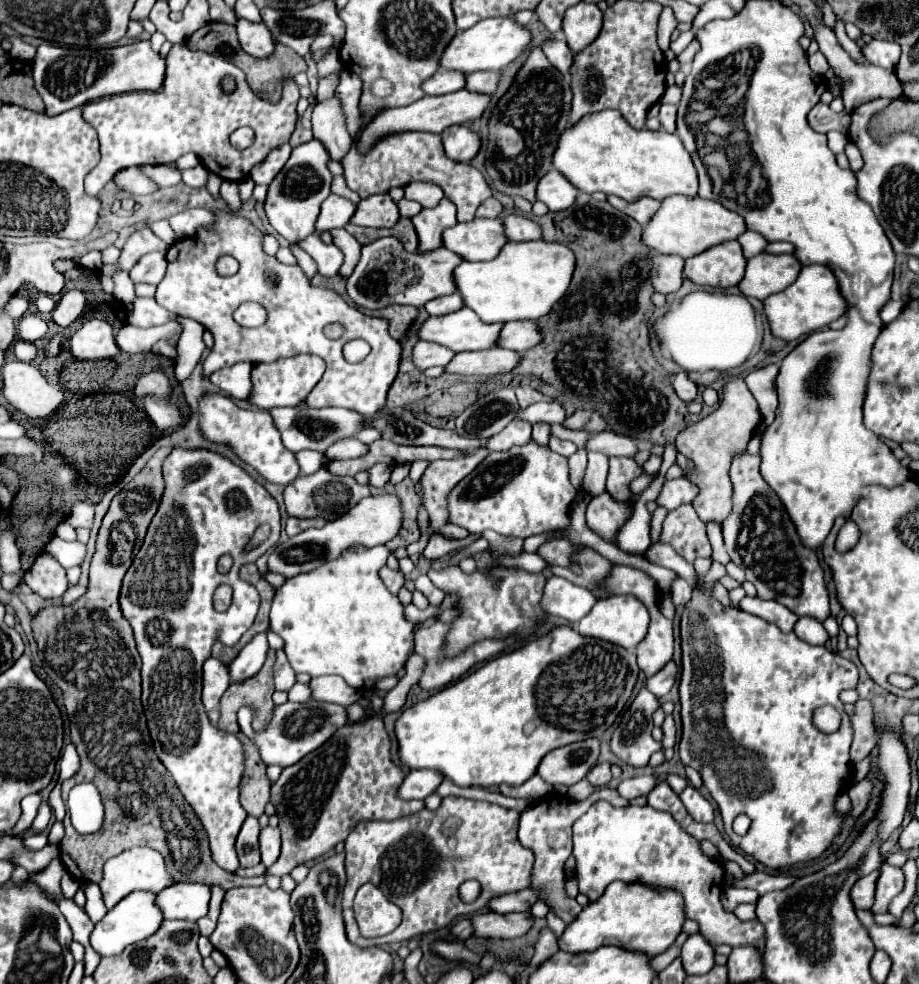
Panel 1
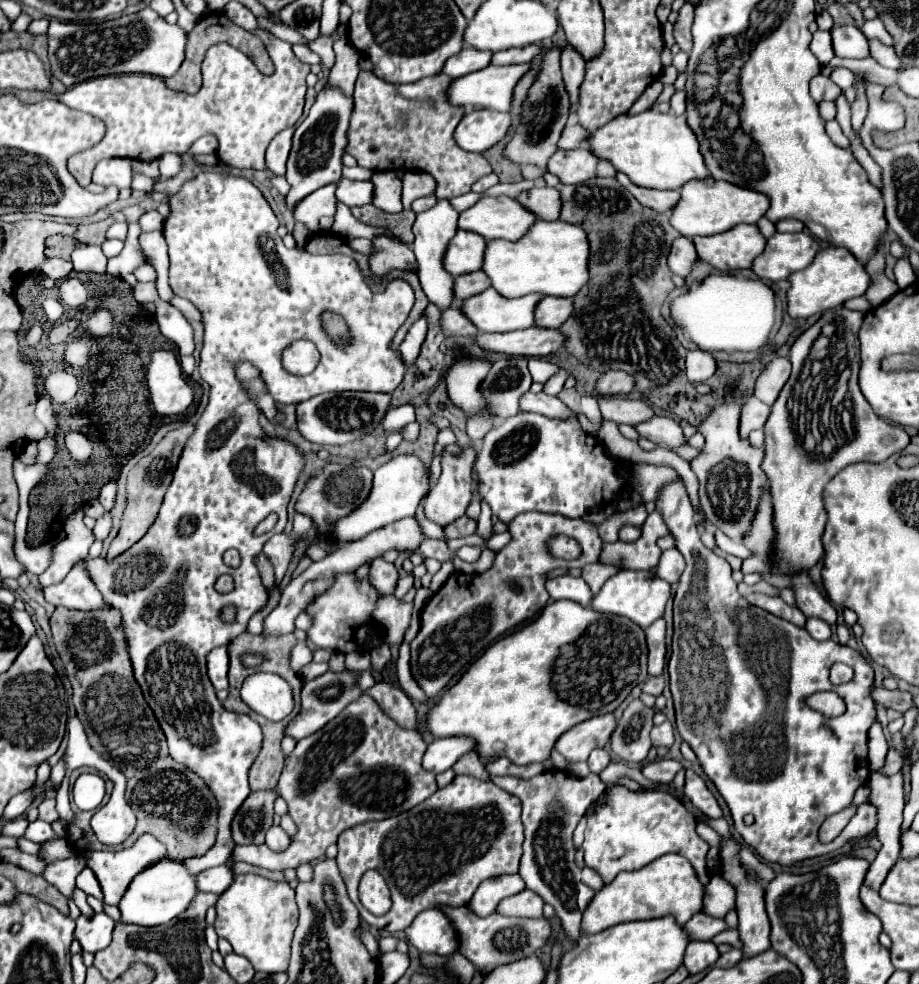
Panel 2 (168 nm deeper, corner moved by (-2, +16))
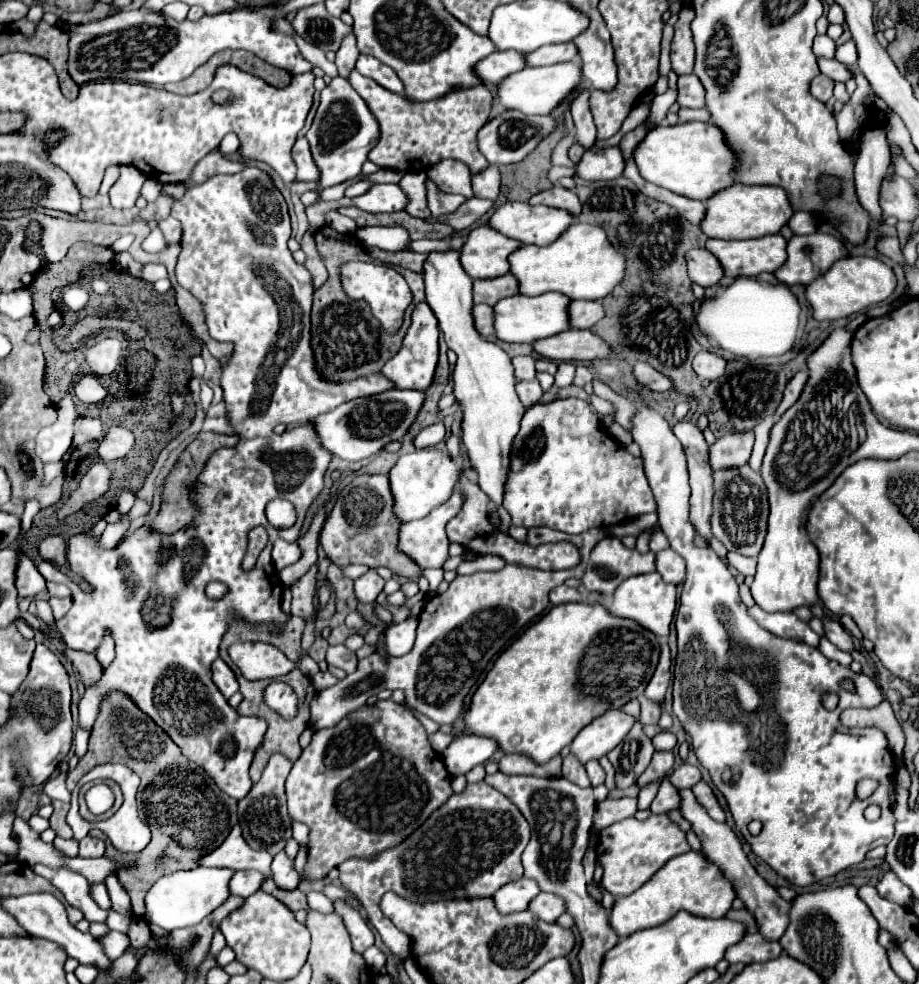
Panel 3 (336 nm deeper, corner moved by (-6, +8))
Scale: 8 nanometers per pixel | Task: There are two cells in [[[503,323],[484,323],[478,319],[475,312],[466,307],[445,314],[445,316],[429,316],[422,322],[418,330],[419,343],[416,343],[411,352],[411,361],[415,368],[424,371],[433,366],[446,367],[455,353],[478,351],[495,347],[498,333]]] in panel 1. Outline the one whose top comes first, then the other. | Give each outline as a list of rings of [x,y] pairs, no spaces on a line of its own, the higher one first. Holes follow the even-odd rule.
[[[466,307],[445,314],[429,316],[418,330],[419,341],[437,344],[452,353],[478,351],[495,347],[503,323],[484,323]]]
[[[419,341],[413,347],[411,361],[415,368],[424,371],[433,366],[446,367],[454,356],[455,353],[452,353],[448,348],[438,347],[434,343]]]

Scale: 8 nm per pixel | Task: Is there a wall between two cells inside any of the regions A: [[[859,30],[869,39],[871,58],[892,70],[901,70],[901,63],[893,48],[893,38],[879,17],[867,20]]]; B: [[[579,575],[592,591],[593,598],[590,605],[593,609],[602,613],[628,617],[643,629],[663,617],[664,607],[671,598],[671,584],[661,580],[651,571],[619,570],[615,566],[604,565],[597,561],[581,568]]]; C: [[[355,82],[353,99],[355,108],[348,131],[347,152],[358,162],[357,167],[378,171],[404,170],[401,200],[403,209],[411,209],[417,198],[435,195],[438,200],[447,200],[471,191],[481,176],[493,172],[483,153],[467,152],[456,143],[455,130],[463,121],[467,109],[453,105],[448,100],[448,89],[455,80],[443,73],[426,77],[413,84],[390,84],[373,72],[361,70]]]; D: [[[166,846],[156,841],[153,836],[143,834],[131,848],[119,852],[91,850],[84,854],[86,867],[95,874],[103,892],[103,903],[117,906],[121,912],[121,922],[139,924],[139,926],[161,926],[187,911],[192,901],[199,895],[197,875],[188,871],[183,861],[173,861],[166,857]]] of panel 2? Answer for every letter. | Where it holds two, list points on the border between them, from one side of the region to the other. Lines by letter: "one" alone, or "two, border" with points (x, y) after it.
A: two, border (869, 39), (876, 37), (887, 45), (892, 46)
B: two, border (620, 570), (612, 575), (593, 597)
C: two, border (404, 171), (427, 171), (436, 182), (435, 194)
D: two, border (168, 859), (157, 860), (142, 869), (127, 886), (127, 890), (118, 902), (118, 906)

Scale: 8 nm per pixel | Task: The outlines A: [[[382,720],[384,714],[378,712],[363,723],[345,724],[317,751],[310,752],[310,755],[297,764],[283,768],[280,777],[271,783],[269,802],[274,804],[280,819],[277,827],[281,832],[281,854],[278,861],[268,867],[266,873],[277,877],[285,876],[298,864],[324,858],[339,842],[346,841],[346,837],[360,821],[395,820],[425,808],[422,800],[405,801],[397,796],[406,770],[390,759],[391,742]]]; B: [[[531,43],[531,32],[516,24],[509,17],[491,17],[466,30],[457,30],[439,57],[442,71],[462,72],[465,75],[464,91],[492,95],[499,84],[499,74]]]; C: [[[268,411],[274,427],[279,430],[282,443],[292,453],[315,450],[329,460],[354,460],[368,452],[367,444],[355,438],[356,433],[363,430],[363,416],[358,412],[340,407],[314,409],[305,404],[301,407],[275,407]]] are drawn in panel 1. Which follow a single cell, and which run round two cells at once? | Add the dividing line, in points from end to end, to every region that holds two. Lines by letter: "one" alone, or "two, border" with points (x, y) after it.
A: one
B: two, border (499, 72), (497, 70), (479, 70), (465, 75)
C: two, border (354, 437), (348, 436), (337, 439), (326, 449), (324, 454)

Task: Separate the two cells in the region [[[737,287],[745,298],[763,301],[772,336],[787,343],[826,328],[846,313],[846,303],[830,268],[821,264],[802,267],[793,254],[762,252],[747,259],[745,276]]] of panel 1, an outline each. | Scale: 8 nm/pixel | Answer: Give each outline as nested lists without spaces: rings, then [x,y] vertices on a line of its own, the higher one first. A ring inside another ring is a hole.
[[[762,252],[747,259],[745,276],[737,287],[745,298],[763,301],[788,288],[802,268],[793,254]]]
[[[810,264],[800,269],[796,280],[782,292],[763,300],[764,313],[774,338],[788,343],[802,340],[811,333],[822,330],[846,313],[846,303],[838,291],[838,283],[830,268],[821,264]]]

